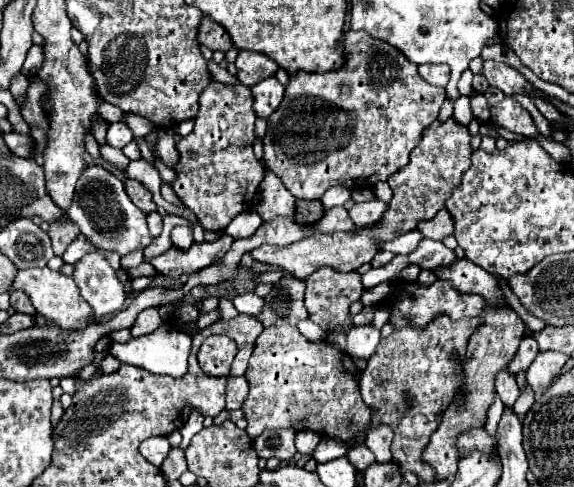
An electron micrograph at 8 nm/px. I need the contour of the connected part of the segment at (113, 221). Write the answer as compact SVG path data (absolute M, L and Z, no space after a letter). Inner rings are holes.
M90 165L82 171L76 183L74 201L66 213L70 221L74 221L80 231L102 251L116 251L124 257L152 243L152 235L146 225L146 215L128 199L124 183L116 175L108 173L104 167Z

